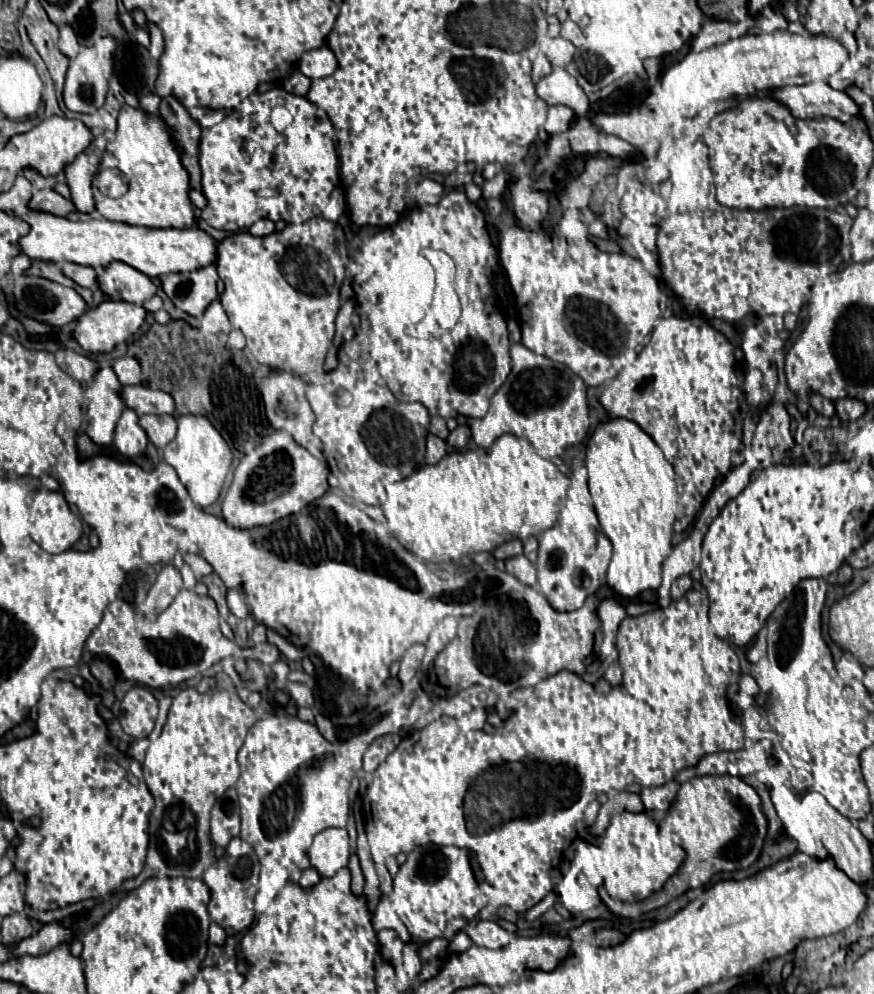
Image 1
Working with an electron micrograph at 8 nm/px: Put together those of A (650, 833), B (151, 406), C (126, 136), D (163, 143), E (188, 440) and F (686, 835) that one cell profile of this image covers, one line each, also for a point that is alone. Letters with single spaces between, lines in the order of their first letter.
A
B
C D
E
F

